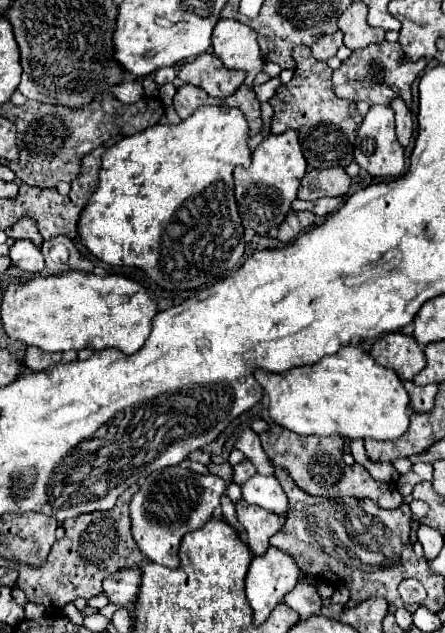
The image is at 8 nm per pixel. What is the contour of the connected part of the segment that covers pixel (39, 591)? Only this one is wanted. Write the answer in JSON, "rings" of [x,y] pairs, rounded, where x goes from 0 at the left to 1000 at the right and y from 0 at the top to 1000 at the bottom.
{"rings":[[[306,765],[283,771],[274,784],[265,784],[256,803],[247,809],[211,809],[184,812],[157,821],[144,821],[148,847],[126,853],[117,872],[108,875],[103,888],[90,894],[40,894],[45,910],[36,926],[54,932],[58,945],[81,954],[99,954],[112,961],[139,961],[171,945],[207,945],[229,938],[229,916],[252,904],[315,891],[319,872],[310,869],[297,840],[292,840],[292,815],[288,815],[288,793],[297,780],[310,774]]]}

